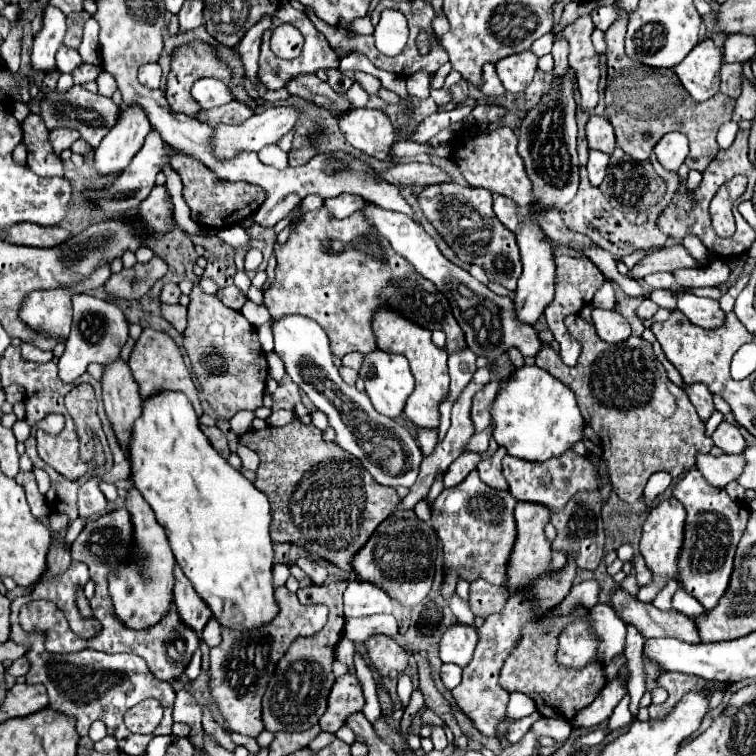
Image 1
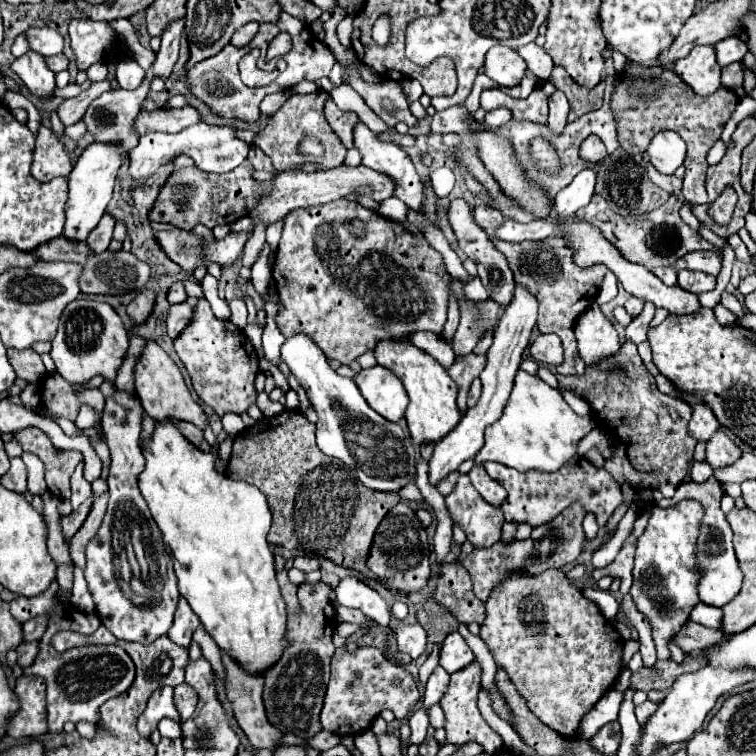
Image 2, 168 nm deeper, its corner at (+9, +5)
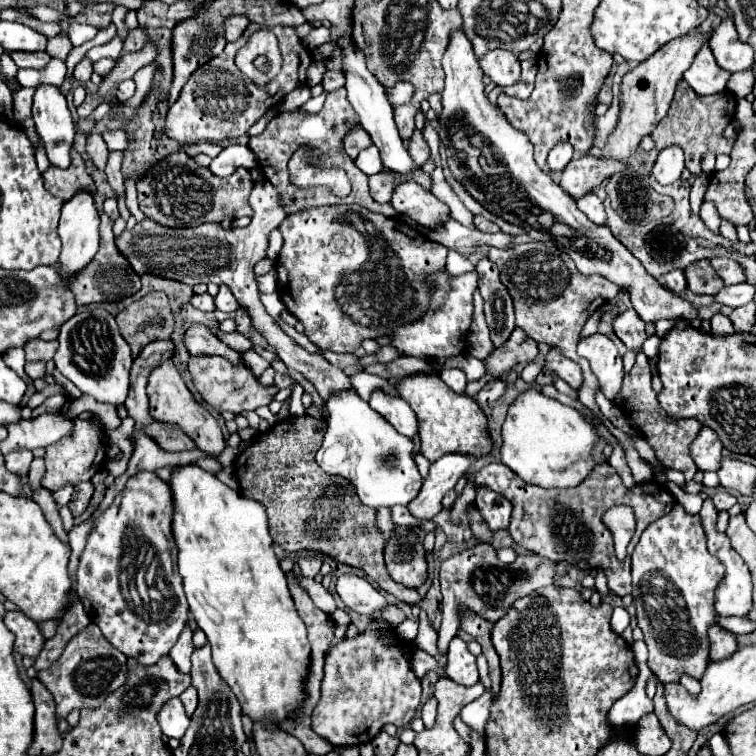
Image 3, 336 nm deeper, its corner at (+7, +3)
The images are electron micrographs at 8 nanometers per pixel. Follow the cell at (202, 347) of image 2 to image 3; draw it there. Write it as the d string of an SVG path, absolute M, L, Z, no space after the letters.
M191 356L189 360L189 372L193 376L193 384L201 398L213 406L217 412L229 410L233 414L239 414L243 410L255 410L259 406L269 406L273 396L279 392L275 386L261 386L251 370L247 366L231 366L225 358L219 356Z

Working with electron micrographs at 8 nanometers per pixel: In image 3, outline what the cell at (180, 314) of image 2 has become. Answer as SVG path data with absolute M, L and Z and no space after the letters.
M193 324L187 334L185 334L185 342L189 348L189 354L199 354L199 356L223 356L227 358L233 366L243 364L241 352L231 350L227 344L223 344L215 334L211 334L211 330L207 326L201 324Z

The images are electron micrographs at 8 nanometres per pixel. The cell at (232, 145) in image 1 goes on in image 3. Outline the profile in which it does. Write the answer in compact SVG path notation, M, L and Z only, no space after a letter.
M229 144L223 148L223 152L213 158L213 174L217 176L231 176L237 168L255 168L257 162L255 162L255 154L251 152L249 146L243 146L243 144Z

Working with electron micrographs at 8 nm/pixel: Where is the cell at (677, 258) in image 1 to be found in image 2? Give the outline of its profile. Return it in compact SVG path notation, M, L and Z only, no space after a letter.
M697 250L697 252L687 252L685 256L681 256L673 264L673 268L677 268L677 270L683 270L683 268L685 270L701 270L701 272L717 276L721 270L721 260L711 250Z

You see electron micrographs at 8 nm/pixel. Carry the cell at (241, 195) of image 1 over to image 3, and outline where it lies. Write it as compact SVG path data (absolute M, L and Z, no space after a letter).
M173 152L165 156L137 180L141 212L147 218L169 228L195 228L205 222L221 222L225 216L253 216L253 210L249 206L251 190L253 180L249 176L249 170L239 168L235 170L235 174L219 178L211 174L209 168L197 166L197 162L185 152Z

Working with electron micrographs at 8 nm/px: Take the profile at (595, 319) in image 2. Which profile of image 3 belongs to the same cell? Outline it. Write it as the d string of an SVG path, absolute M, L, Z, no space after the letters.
M593 334L589 338L579 340L577 354L585 360L589 360L591 370L599 378L601 392L607 396L607 400L615 400L619 396L621 384L623 384L623 360L615 348L615 344L603 336Z

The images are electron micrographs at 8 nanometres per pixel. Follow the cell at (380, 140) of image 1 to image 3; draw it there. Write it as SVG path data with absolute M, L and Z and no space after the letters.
M417 182L399 184L391 204L399 214L411 216L419 226L425 228L435 228L451 218L449 206L435 198L429 190L425 190Z

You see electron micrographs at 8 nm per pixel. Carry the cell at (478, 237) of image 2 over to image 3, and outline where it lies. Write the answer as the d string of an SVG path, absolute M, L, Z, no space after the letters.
M483 258L477 264L479 274L479 292L485 300L485 320L491 332L493 346L503 346L513 328L515 328L515 314L513 314L513 300L507 294L507 288L499 280L499 270L493 262Z

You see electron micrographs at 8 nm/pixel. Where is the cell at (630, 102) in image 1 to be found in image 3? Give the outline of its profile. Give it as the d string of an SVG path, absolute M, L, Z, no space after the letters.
M679 80L671 108L669 108L667 116L655 128L655 134L651 134L651 138L655 140L657 150L663 150L667 146L679 146L685 152L687 170L693 176L701 176L703 174L701 156L707 150L711 150L715 154L729 154L731 152L733 146L729 146L729 140L723 138L723 130L733 120L733 114L735 114L735 96L731 92L701 96L685 80Z

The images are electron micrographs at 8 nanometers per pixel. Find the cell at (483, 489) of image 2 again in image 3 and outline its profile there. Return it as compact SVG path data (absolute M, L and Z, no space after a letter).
M477 490L475 504L491 532L507 530L509 516L511 516L511 504L505 498L499 498L499 494L495 494L491 490L485 490L485 492Z

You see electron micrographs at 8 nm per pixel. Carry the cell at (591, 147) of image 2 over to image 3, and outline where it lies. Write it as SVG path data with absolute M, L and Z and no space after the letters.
M579 156L573 158L567 164L567 170L563 170L559 186L571 196L571 198L581 198L589 192L593 192L603 180L613 176L619 170L625 170L627 164L622 161L605 160L595 158L595 156Z

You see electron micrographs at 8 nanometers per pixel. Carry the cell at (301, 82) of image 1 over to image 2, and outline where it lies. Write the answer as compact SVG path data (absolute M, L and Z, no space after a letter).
M329 98L325 102L323 110L325 110L325 118L327 118L329 126L339 136L343 146L351 148L353 146L353 124L357 124L357 120L359 120L357 114L355 112L343 112L341 108L337 108L333 98Z

